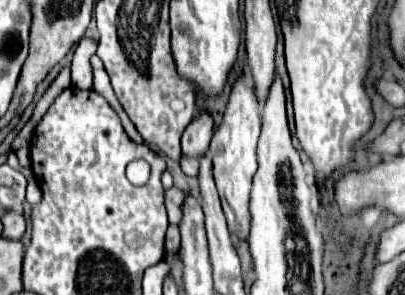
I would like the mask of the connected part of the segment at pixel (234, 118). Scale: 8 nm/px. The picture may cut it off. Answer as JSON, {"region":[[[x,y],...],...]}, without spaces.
{"region":[[[246,70],[244,76],[232,88],[230,102],[228,102],[226,112],[224,112],[224,120],[216,128],[212,142],[210,142],[210,150],[208,150],[208,156],[214,164],[216,188],[218,188],[220,200],[222,200],[224,216],[226,216],[228,230],[230,230],[234,244],[248,238],[250,224],[252,224],[250,192],[252,192],[252,178],[254,178],[256,168],[258,168],[258,162],[256,162],[258,136],[260,136],[260,106],[258,106],[258,100],[254,96],[254,88],[250,84],[250,76]]]}

